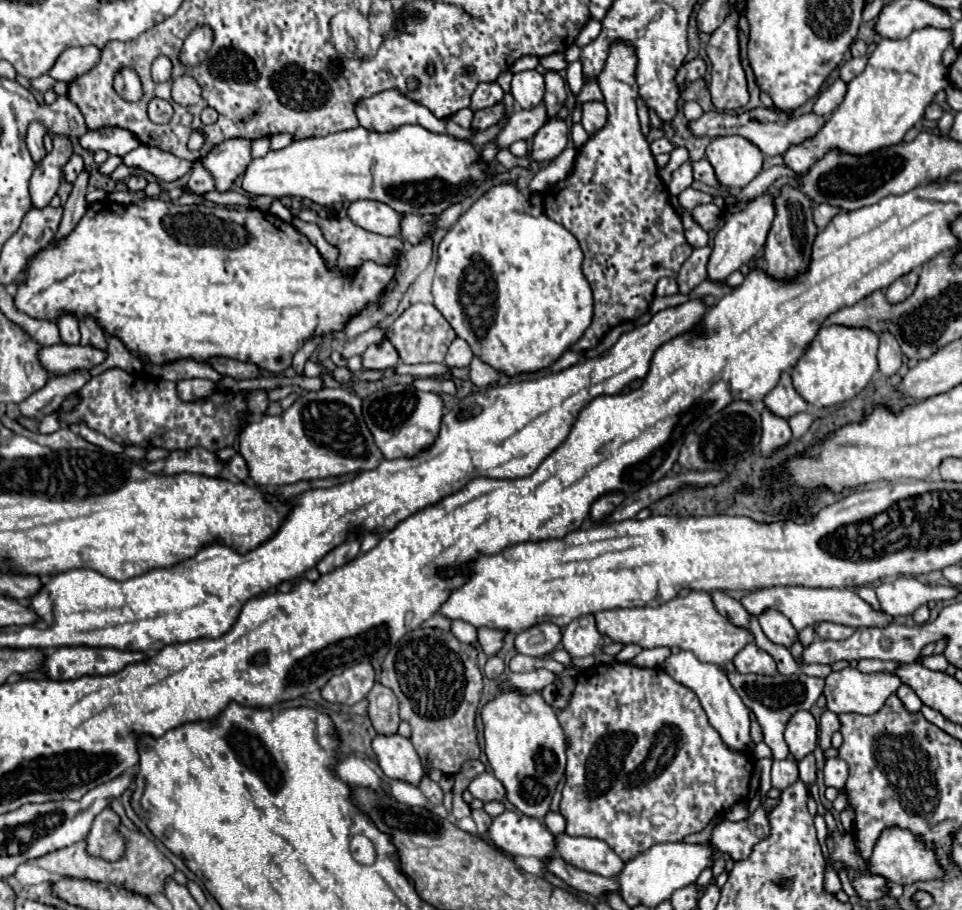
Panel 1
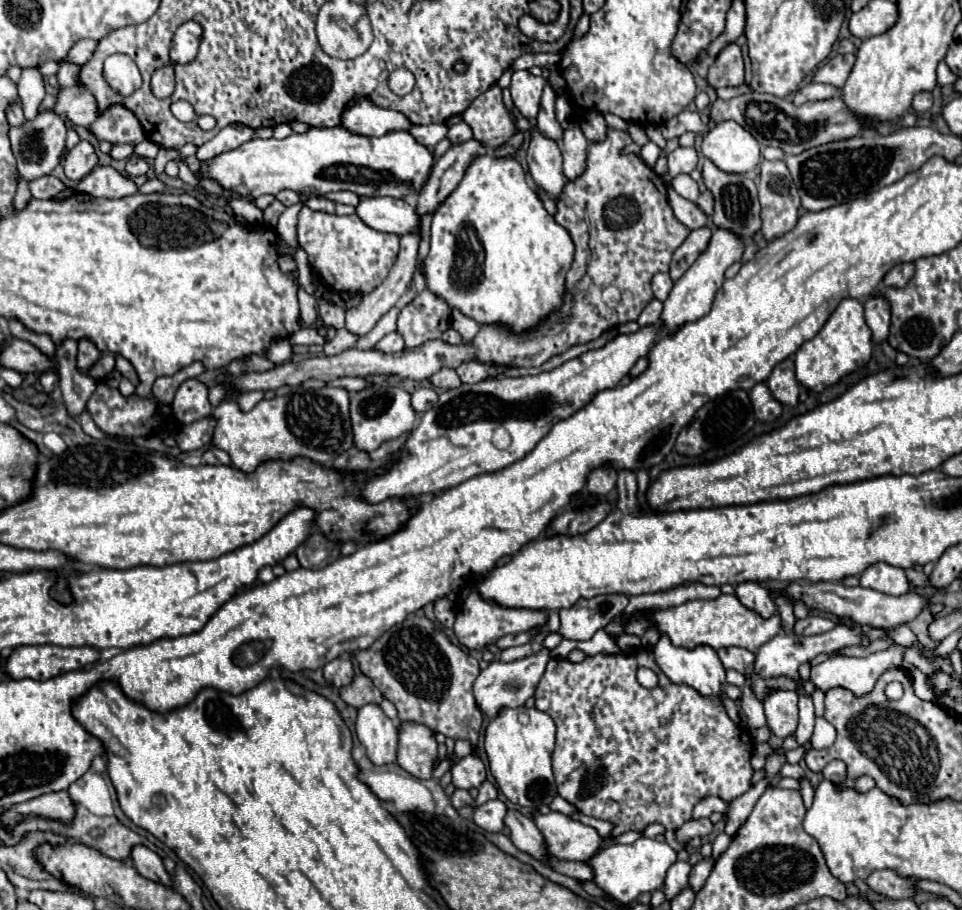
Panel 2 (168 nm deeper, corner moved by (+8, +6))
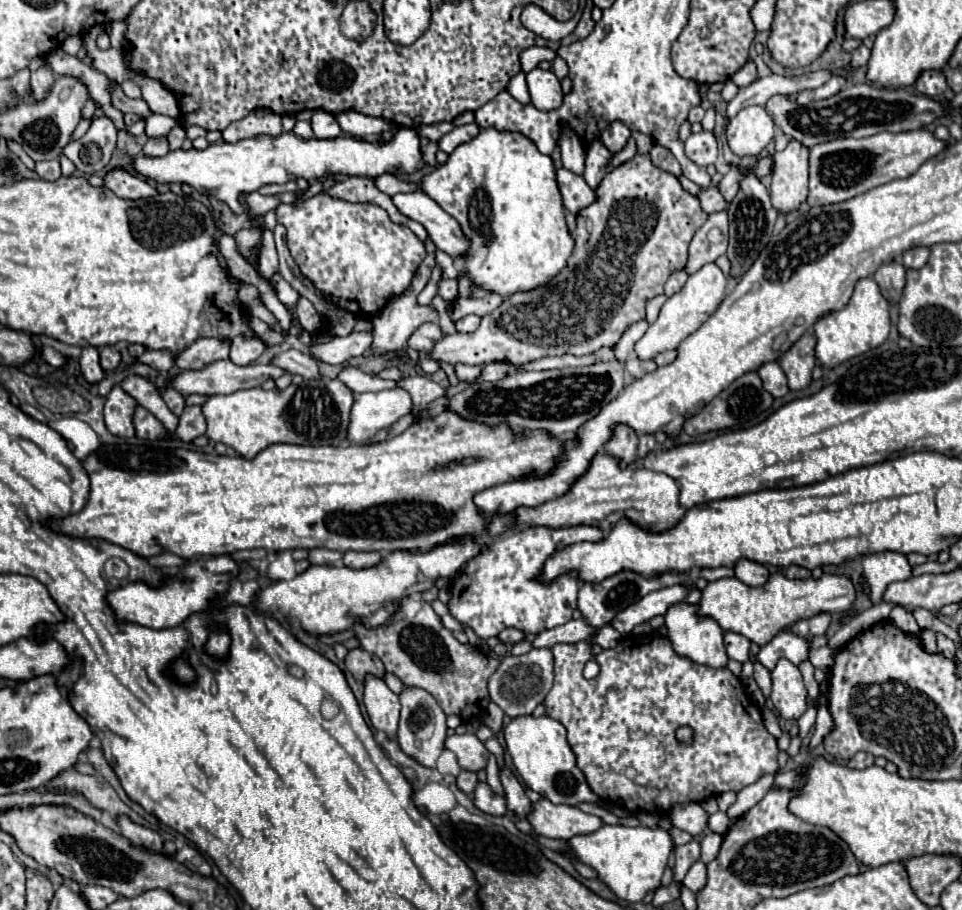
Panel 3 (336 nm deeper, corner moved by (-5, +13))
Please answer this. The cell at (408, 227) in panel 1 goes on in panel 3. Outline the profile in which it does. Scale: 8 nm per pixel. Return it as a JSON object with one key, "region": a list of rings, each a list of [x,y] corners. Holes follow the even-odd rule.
{"region":[[[351,332],[347,338],[335,336],[329,344],[313,344],[311,352],[315,358],[329,362],[329,364],[341,364],[355,356],[365,354],[373,344],[373,334],[367,332]]]}

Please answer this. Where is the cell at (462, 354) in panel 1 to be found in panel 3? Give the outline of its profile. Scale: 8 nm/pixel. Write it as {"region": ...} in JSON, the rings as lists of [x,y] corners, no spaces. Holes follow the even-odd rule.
{"region":[[[465,316],[465,318],[457,320],[455,326],[457,326],[457,332],[475,332],[479,322],[481,322],[479,316]]]}

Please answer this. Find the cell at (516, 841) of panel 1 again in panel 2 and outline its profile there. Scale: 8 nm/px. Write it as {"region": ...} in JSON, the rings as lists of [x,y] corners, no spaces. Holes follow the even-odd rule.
{"region":[[[492,799],[492,801],[486,801],[484,805],[478,805],[474,809],[472,819],[484,831],[500,833],[504,831],[504,815],[506,815],[506,805],[500,799]]]}

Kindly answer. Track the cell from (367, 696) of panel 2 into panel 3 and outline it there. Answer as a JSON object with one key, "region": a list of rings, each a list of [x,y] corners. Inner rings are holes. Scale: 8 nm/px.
{"region":[[[357,648],[357,650],[351,650],[345,658],[345,666],[347,670],[359,680],[359,682],[365,682],[365,676],[377,676],[377,678],[385,678],[385,666],[383,662],[377,658],[377,656],[371,656],[367,654],[365,650]]]}

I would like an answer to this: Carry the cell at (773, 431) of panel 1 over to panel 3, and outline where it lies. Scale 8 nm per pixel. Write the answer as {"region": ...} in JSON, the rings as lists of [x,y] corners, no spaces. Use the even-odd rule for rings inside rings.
{"region":[[[769,362],[765,366],[761,366],[761,370],[757,370],[757,374],[763,380],[763,388],[773,396],[773,398],[783,398],[789,388],[787,388],[787,378],[781,370],[781,366],[777,362]]]}

